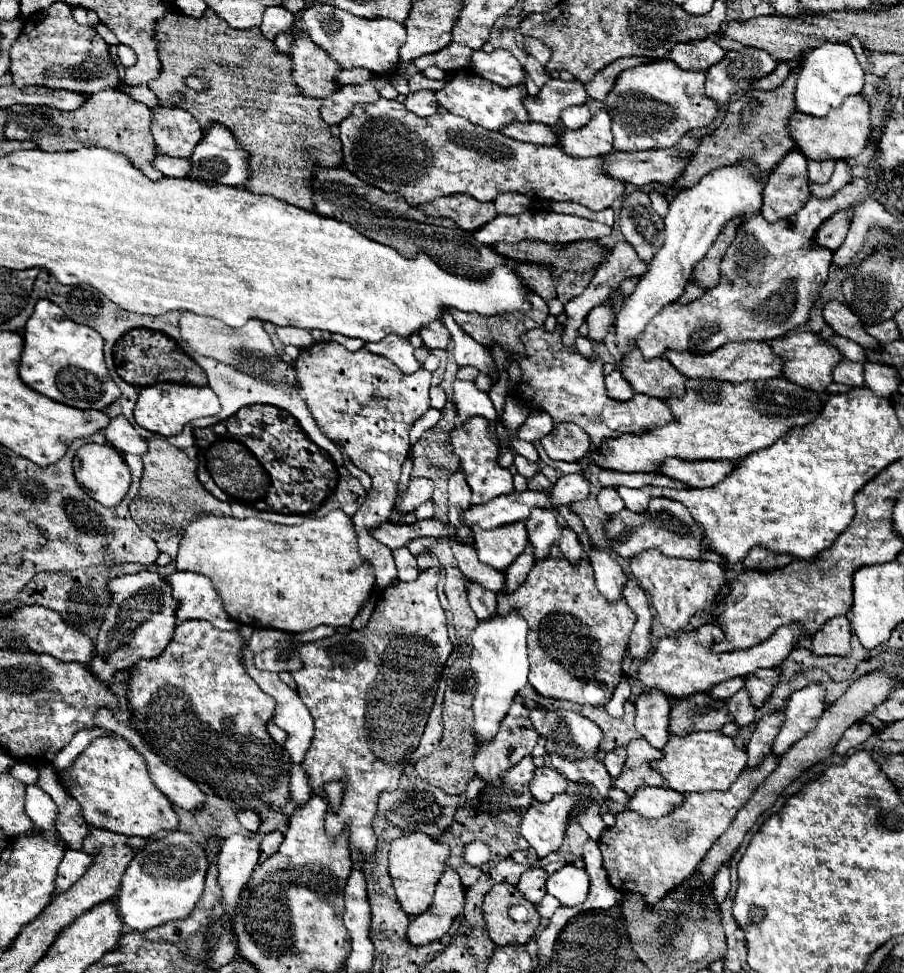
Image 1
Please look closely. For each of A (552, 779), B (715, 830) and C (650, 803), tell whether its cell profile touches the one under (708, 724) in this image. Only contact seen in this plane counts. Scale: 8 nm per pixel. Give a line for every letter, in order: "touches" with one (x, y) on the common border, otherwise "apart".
A: apart
B: apart
C: apart

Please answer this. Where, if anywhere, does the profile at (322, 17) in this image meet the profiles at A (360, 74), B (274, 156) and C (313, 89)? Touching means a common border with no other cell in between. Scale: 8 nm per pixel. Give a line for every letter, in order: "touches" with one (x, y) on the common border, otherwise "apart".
A: touches (359, 66)
B: touches (279, 50)
C: touches (316, 44)

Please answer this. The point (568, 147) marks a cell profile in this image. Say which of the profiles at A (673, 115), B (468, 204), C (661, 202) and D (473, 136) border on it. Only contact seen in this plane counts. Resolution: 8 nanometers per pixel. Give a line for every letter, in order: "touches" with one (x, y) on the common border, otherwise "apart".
A: touches (611, 127)
B: apart
C: apart
D: touches (582, 157)

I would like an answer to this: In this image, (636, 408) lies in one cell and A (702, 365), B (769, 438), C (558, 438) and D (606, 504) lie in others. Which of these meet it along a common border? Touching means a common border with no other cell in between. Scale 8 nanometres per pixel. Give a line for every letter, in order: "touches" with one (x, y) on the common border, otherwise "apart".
A: apart
B: touches (651, 428)
C: touches (580, 428)
D: apart

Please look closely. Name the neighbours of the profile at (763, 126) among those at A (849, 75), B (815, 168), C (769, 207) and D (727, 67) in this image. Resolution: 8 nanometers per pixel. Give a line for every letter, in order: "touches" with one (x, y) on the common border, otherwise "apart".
A: touches (795, 88)
B: apart
C: touches (780, 160)
D: touches (736, 95)

